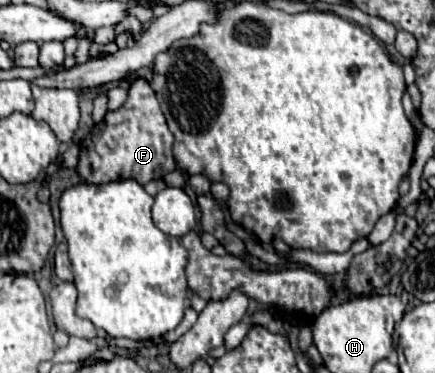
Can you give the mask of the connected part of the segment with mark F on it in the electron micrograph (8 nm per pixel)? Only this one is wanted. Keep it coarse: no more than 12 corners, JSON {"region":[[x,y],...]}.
{"region":[[145,78],[79,142],[87,184],[173,172],[173,134]]}

